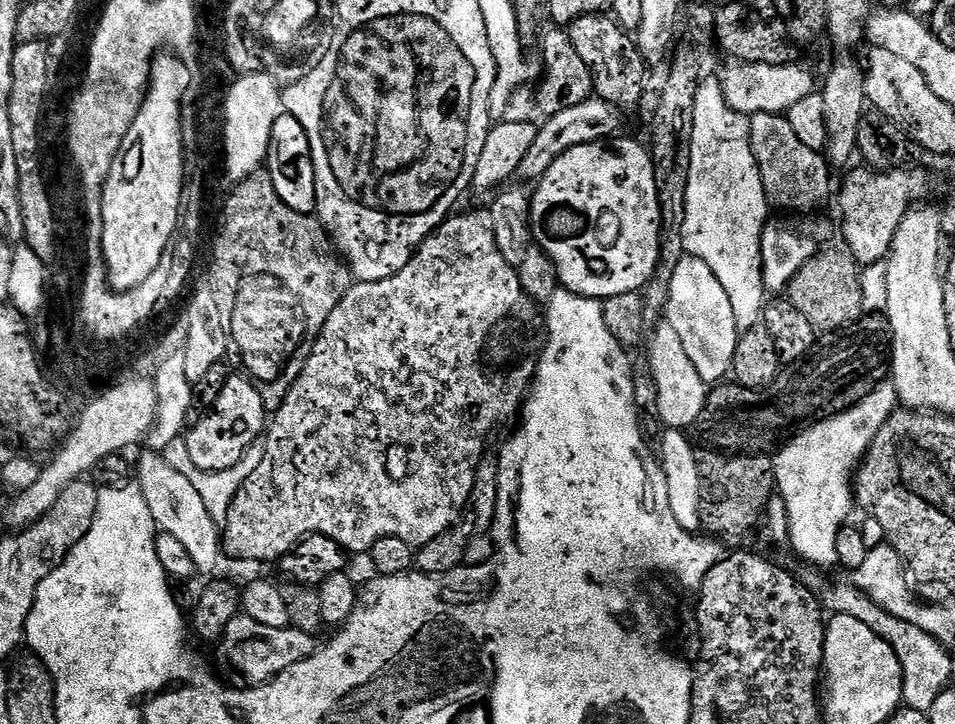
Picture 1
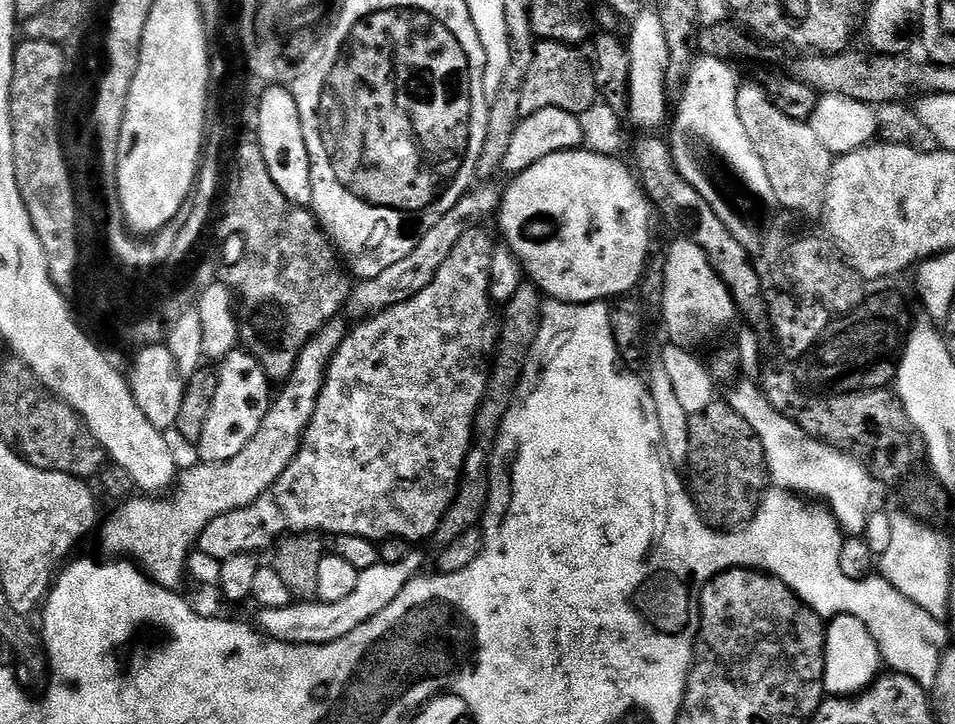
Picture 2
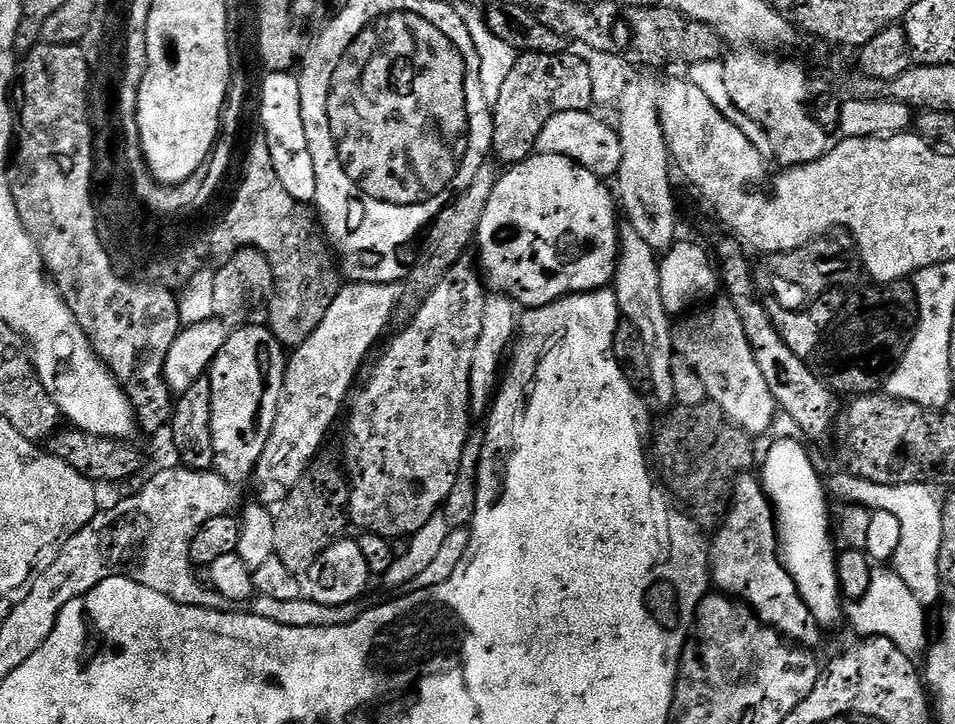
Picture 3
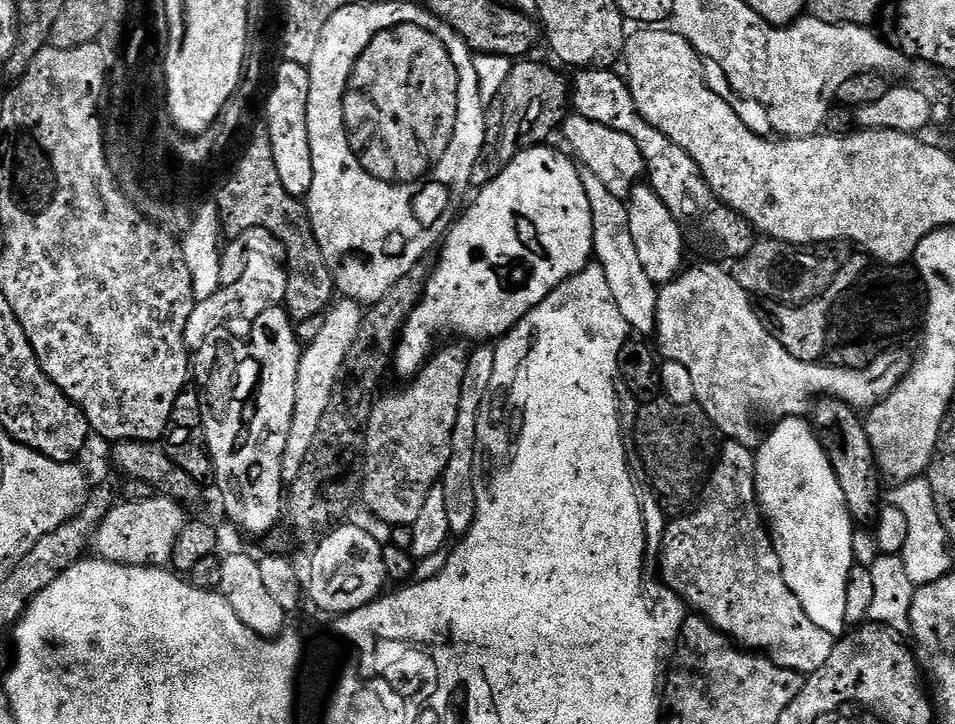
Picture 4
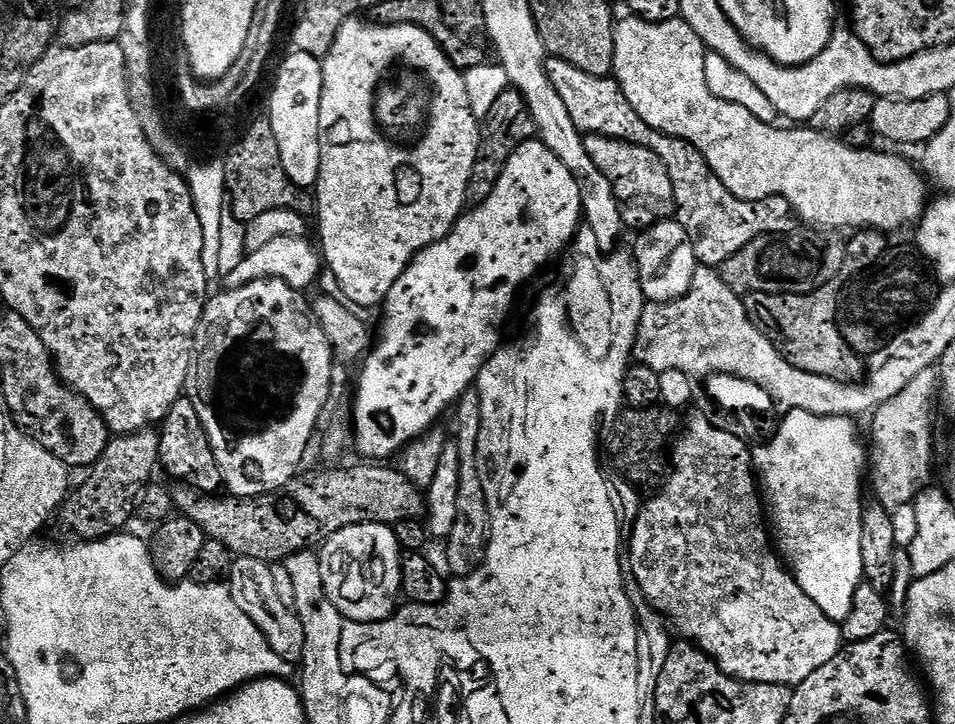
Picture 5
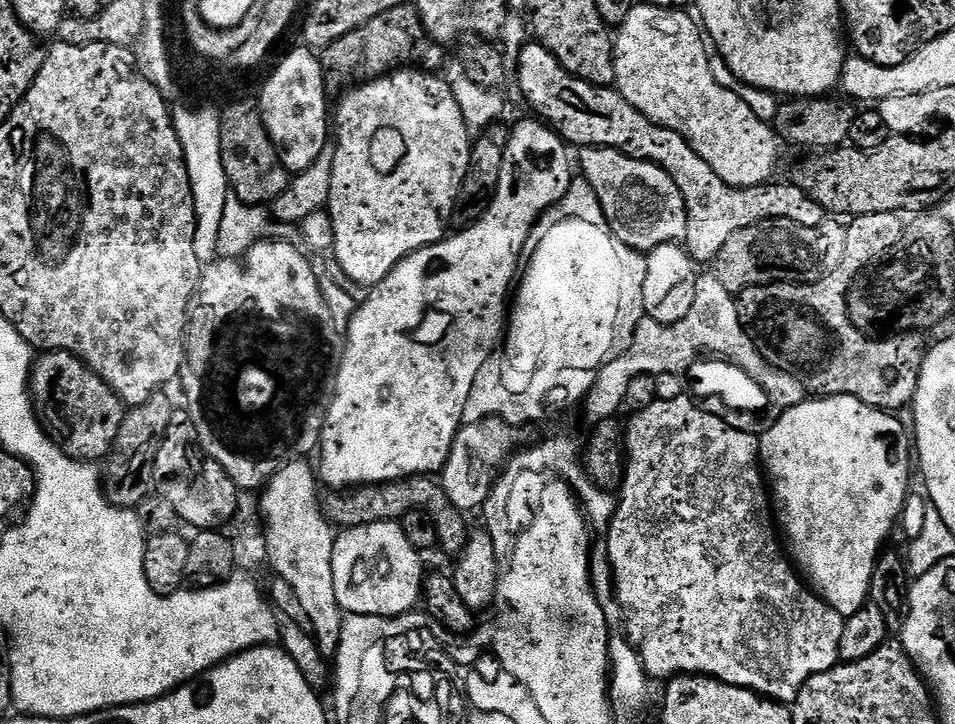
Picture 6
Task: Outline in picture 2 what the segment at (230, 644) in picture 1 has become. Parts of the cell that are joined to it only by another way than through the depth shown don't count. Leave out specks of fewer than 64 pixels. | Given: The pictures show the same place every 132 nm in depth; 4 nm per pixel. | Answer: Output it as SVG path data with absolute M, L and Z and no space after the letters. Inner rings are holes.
M412 550L408 557L396 565L379 562L369 569L359 571L358 584L340 602L324 602L319 599L304 603L294 602L285 608L269 608L263 613L259 627L274 640L285 640L288 644L329 644L338 638L346 638L350 630L358 630L362 622L370 622L374 614L382 614L409 582L421 575L424 560L418 551Z

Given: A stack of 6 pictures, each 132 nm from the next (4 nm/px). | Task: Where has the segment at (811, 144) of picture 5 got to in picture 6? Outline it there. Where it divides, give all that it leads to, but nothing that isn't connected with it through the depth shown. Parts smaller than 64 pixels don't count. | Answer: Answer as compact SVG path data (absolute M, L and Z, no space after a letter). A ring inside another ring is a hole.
M637 2L614 36L614 87L646 118L680 132L722 182L735 188L767 184L780 160L782 141L775 127L752 113L738 94L718 86L701 25L688 14Z

